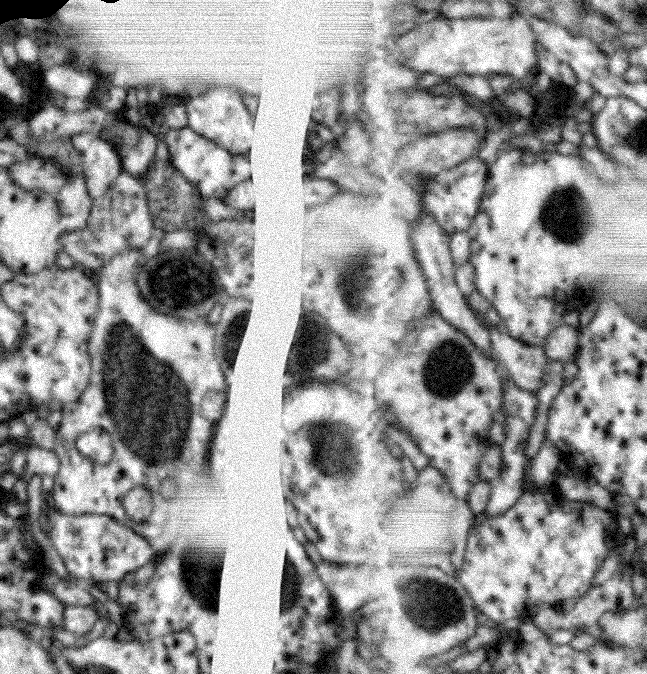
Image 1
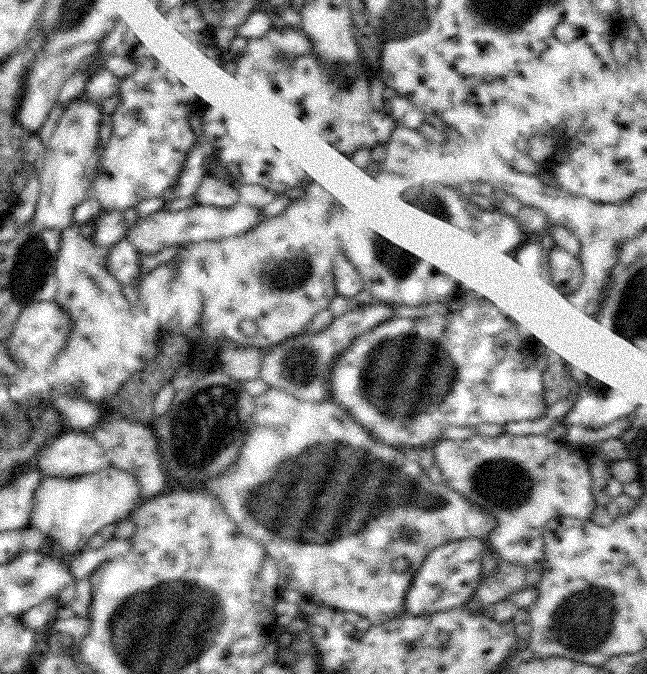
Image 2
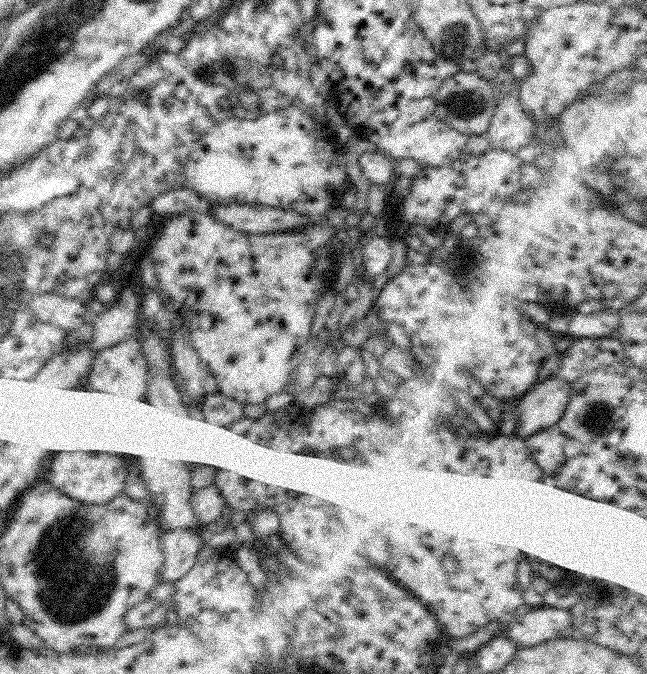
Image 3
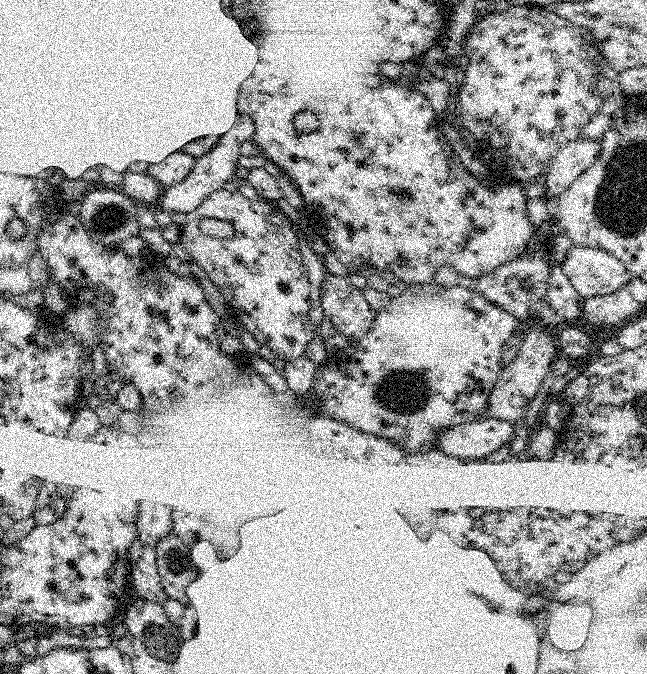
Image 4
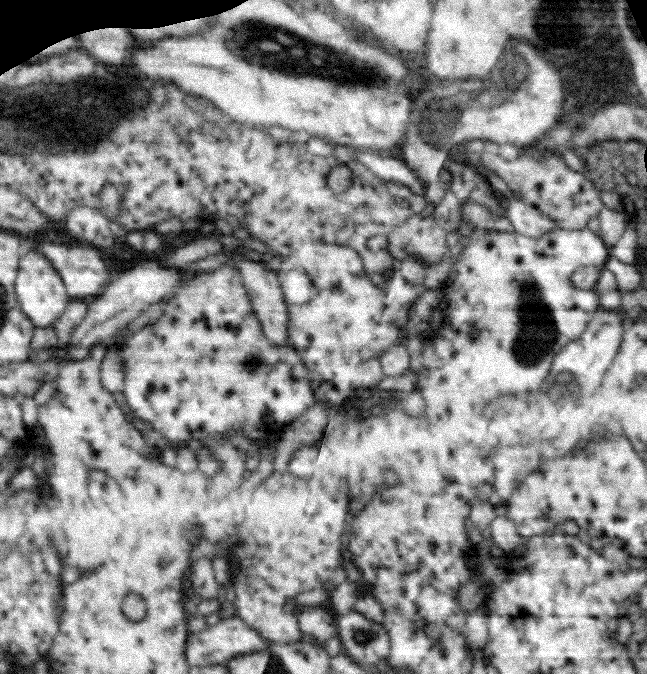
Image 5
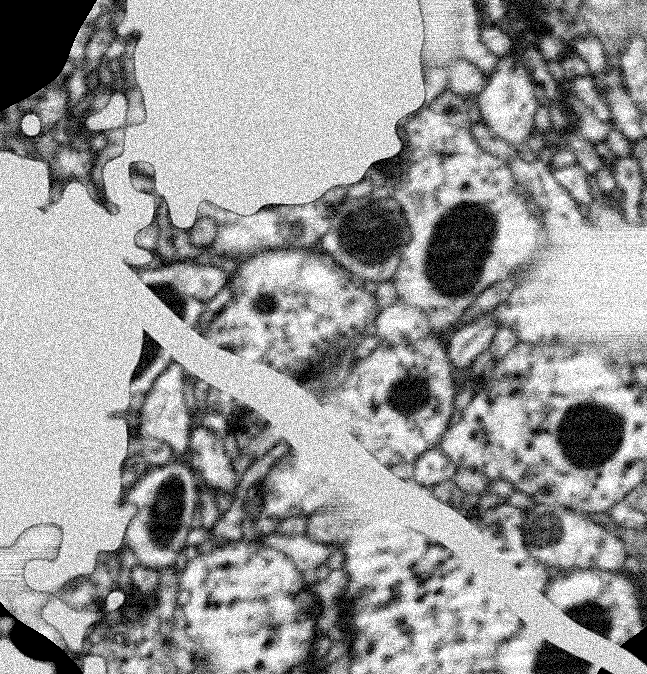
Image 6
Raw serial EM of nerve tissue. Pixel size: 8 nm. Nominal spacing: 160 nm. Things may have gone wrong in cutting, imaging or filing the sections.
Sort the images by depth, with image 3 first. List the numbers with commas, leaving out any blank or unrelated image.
3, 5, 4, 6, 1, 2

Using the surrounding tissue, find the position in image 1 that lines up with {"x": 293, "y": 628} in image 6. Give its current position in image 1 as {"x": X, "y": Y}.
{"x": 573, "y": 525}

